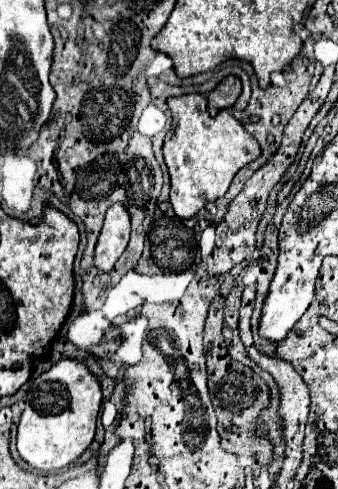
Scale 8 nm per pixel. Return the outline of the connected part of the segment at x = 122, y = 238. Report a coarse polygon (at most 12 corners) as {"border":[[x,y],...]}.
{"border":[[113,204],[95,246],[95,266],[111,272],[129,244],[131,218]]}

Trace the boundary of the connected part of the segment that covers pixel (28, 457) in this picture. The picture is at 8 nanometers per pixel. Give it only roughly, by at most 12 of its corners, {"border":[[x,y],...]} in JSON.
{"border":[[85,362],[33,378],[17,428],[41,472],[93,442],[103,392]]}

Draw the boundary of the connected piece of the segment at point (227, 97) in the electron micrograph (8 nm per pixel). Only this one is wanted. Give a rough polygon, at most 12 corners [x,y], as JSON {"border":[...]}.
{"border":[[227,76],[209,94],[209,112],[215,116],[231,108],[241,94],[241,80]]}

